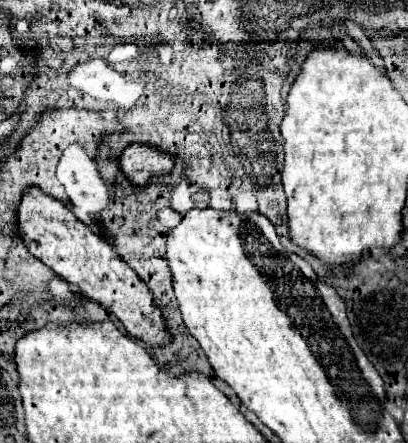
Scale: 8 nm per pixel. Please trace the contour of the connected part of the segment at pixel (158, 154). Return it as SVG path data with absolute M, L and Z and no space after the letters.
M130 144L118 160L120 170L130 178L134 186L144 186L152 176L170 172L174 162L176 156L148 144Z

